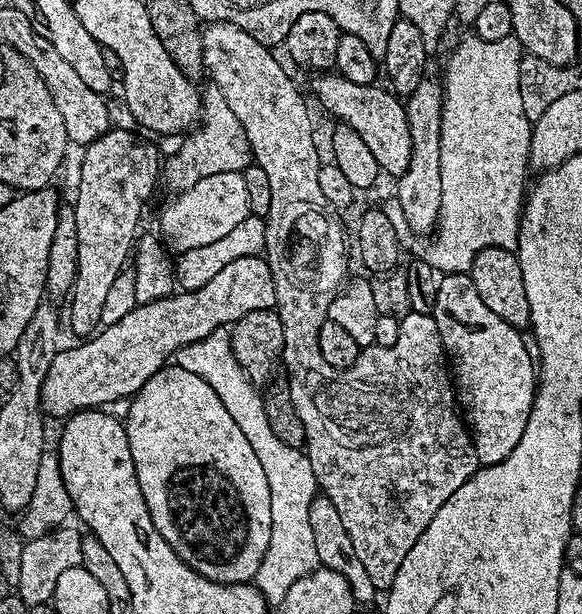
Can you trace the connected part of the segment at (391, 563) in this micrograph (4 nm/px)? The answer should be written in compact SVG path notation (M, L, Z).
M206 23L201 33L205 74L208 79L210 75L209 82L213 86L222 90L228 109L236 113L236 121L240 121L247 135L253 162L264 169L272 184L272 209L264 217L264 258L272 269L272 281L276 285L276 310L284 325L281 366L284 371L286 367L290 400L296 405L300 425L304 425L306 456L310 458L319 492L330 499L336 513L340 513L340 521L344 521L344 529L348 529L348 537L352 537L352 549L356 549L356 557L360 557L372 585L376 589L388 589L396 581L396 573L400 565L404 565L408 549L420 541L420 533L424 533L428 521L436 517L436 509L480 467L474 442L456 406L452 371L442 348L440 329L436 329L433 314L411 311L398 320L400 337L396 345L363 347L358 360L342 371L320 357L320 325L327 319L328 307L347 278L346 239L342 236L341 221L320 193L320 158L306 99L282 68L281 61L270 52L273 50L256 41L256 37L231 23Z

